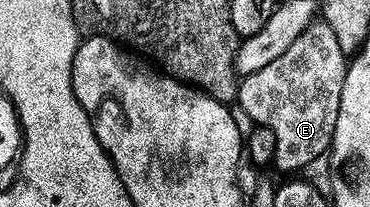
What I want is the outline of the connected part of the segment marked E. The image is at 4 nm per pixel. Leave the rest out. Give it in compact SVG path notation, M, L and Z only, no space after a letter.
M313 23L307 27L304 32L299 35L299 38L292 43L292 47L288 51L284 52L284 55L277 56L272 63L268 63L266 67L261 67L260 70L254 74L248 74L241 78L238 86L238 96L236 98L237 104L242 104L242 109L251 117L251 122L254 125L263 125L268 127L272 131L272 135L276 135L276 155L274 156L273 168L283 169L284 172L290 173L286 175L294 175L297 169L302 169L305 165L313 163L317 157L325 158L329 154L334 143L334 132L336 131L336 119L340 115L340 99L342 98L342 92L344 91L344 79L346 78L346 71L348 68L347 54L342 52L340 43L336 39L336 35L332 27L325 23Z

